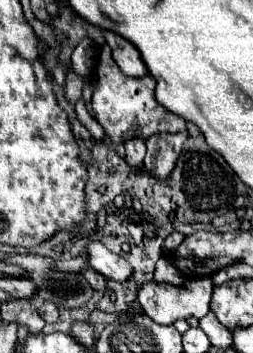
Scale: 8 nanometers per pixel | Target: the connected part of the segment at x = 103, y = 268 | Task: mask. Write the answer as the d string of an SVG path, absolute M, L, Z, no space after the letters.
M92 240L86 244L86 256L88 256L88 266L96 272L100 272L106 278L114 278L114 280L128 280L132 276L132 268L128 266L128 262L124 262L124 258L120 258L118 254L112 254L102 242Z

